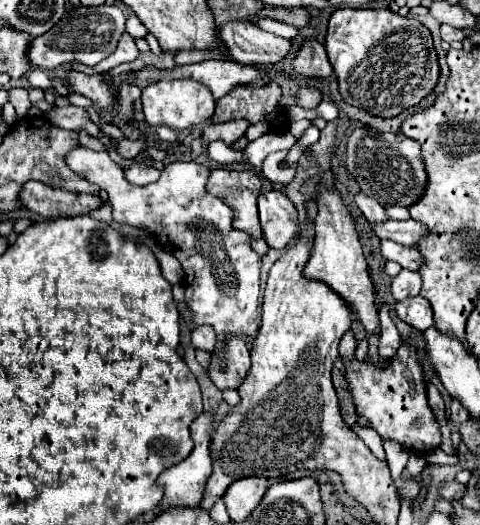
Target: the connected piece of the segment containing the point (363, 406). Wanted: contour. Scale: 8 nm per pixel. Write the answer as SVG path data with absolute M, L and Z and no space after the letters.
M347 331L339 341L339 359L345 365L345 379L349 393L357 407L357 415L363 415L371 421L371 427L389 441L403 445L407 451L425 455L431 449L439 447L441 431L435 421L435 415L427 403L427 383L425 371L419 363L419 351L411 343L401 343L395 357L383 365L373 365L367 361L355 359L357 339L353 331Z

